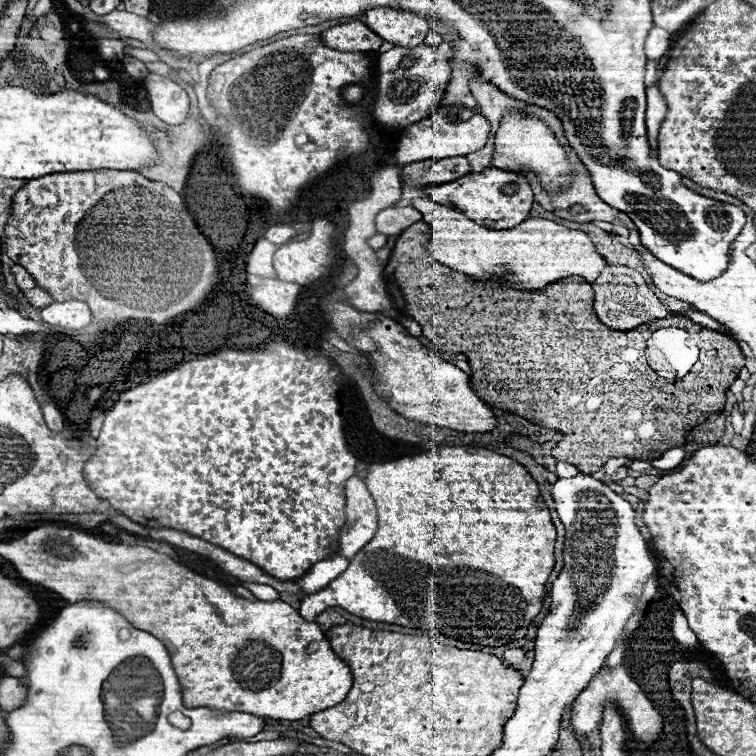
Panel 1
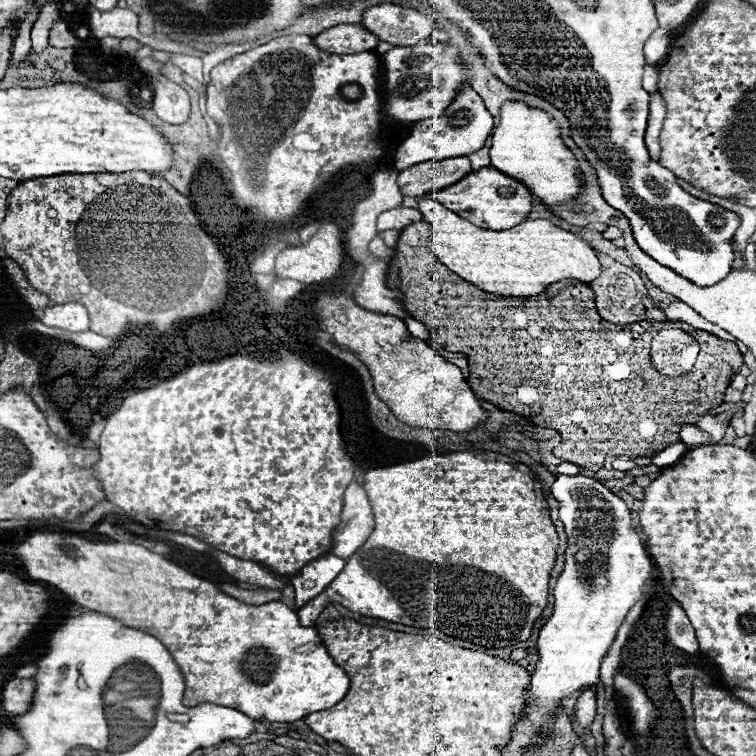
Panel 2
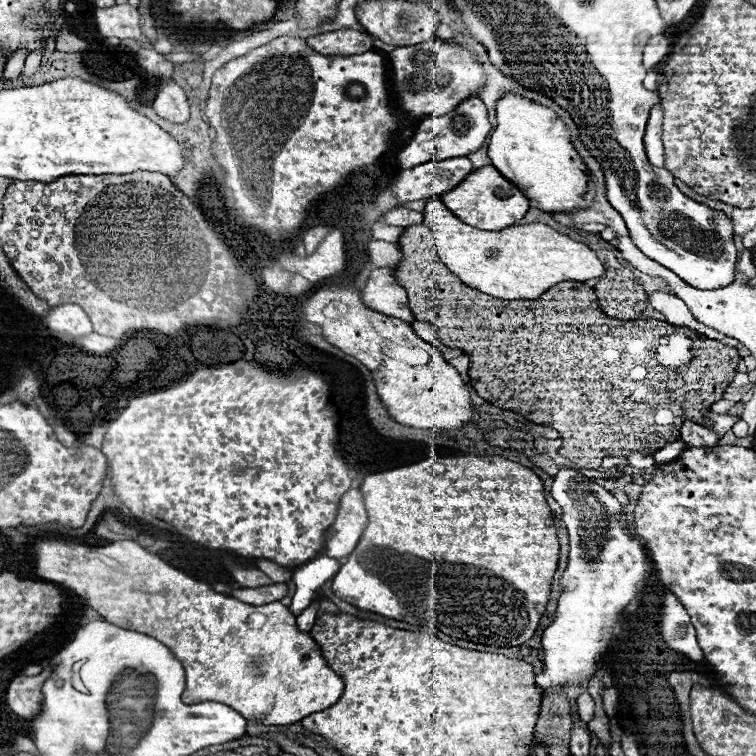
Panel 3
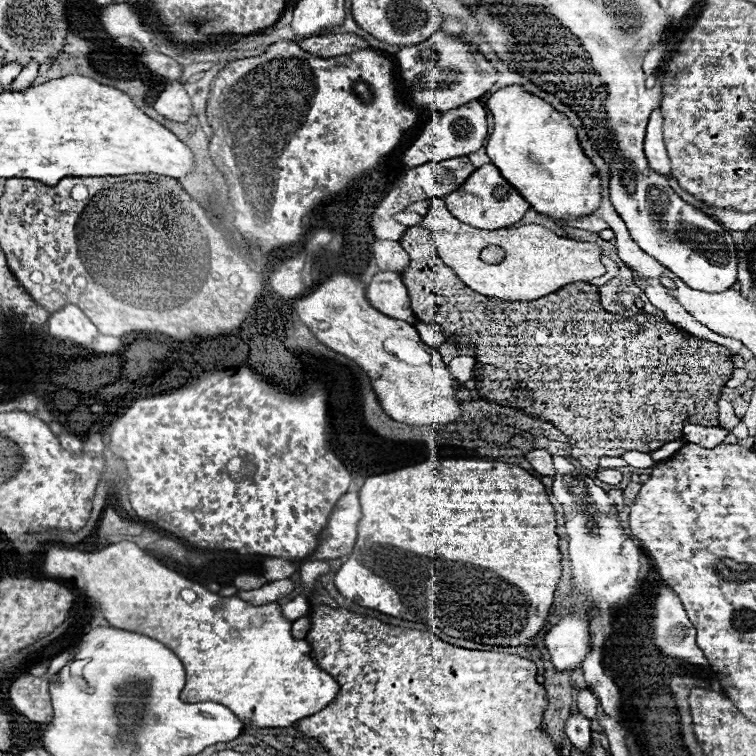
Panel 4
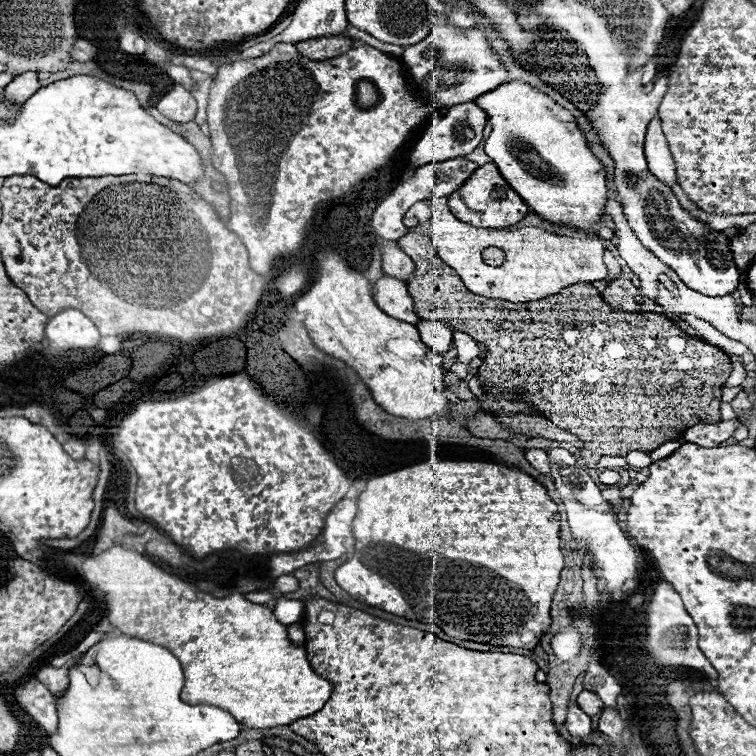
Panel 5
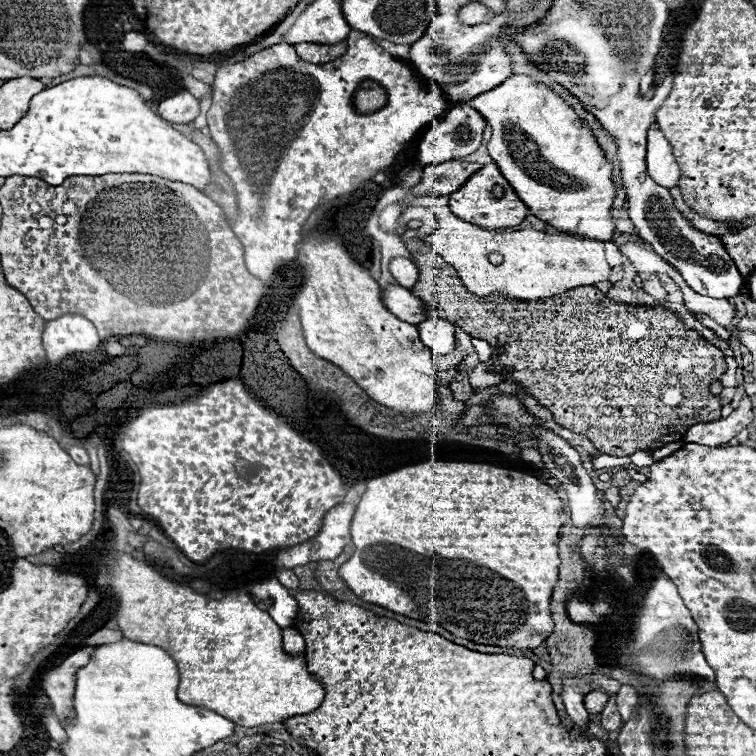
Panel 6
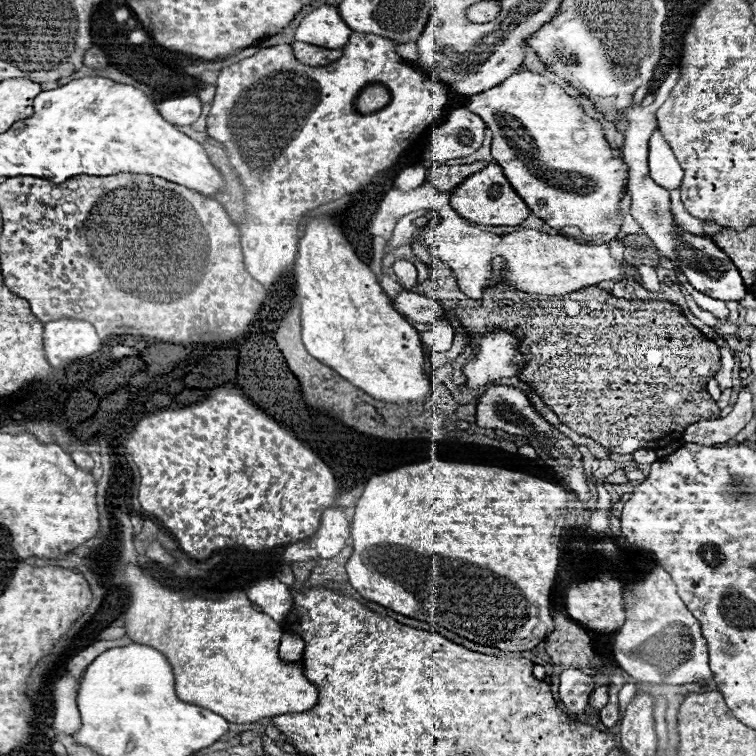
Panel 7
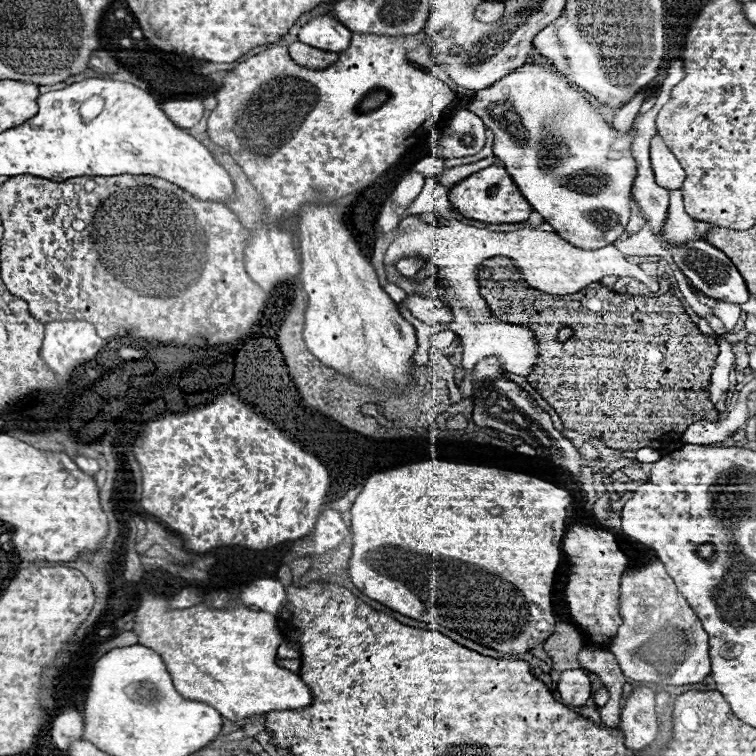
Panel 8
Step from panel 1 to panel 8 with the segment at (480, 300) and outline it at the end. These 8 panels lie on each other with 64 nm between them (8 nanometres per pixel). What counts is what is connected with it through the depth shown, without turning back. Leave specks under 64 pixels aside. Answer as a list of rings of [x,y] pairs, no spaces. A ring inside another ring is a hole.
[[[502,256],[484,262],[480,286],[492,316],[532,330],[538,340],[538,362],[526,380],[558,412],[566,428],[596,436],[612,450],[636,452],[646,446],[660,450],[680,440],[686,426],[692,422],[704,418],[710,422],[718,420],[720,412],[708,398],[710,376],[718,358],[718,340],[700,334],[698,326],[684,314],[680,300],[672,292],[658,298],[636,298],[616,294],[596,282],[570,296],[552,296],[524,286],[514,262]],[[562,328],[572,330],[572,336],[564,342],[558,340]]]

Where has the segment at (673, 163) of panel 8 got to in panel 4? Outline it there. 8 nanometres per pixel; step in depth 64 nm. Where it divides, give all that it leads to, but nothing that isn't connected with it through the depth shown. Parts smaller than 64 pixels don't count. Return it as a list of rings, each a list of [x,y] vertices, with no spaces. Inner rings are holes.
[[[652,110],[648,128],[646,128],[646,140],[644,140],[644,152],[648,158],[648,164],[652,170],[660,174],[670,174],[670,158],[664,148],[664,138],[662,138],[662,114],[660,110]]]

